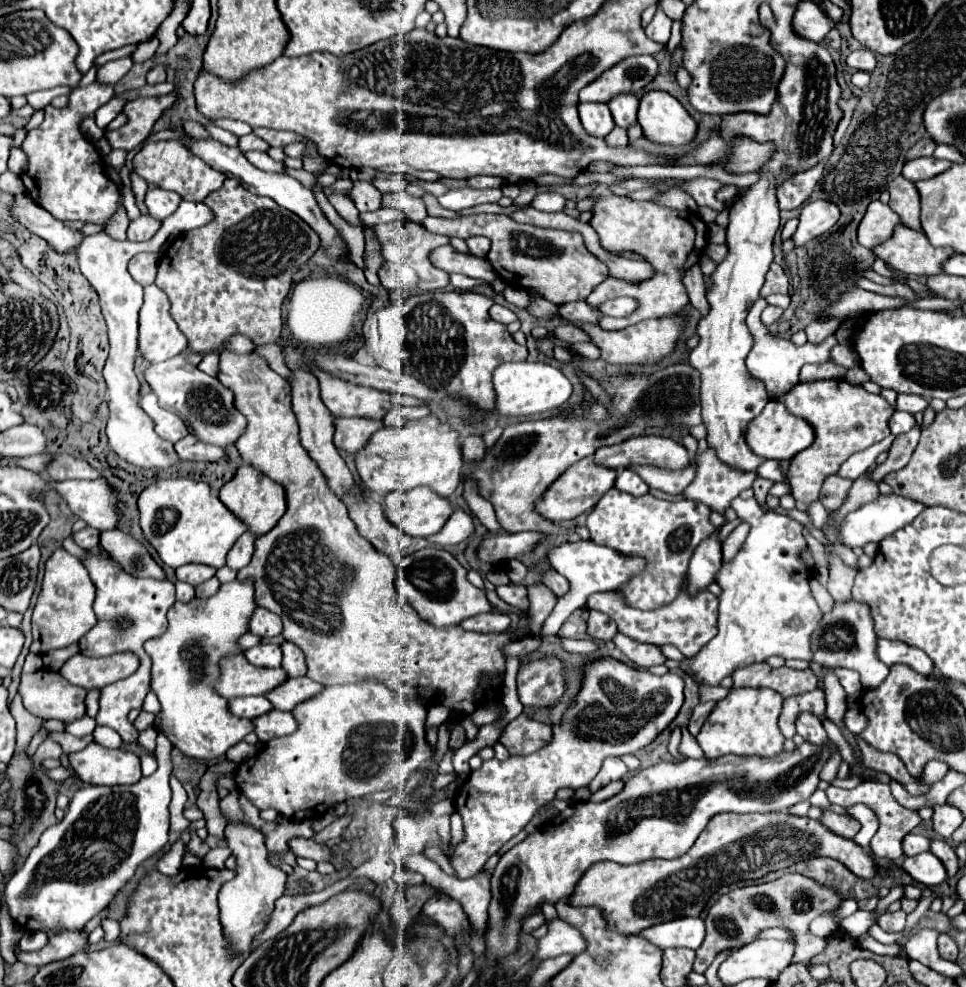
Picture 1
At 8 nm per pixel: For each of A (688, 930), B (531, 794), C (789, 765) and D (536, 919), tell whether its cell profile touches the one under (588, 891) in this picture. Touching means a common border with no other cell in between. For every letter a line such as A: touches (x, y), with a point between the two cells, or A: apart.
A: touches (667, 921)
B: apart
C: touches (679, 855)
D: apart

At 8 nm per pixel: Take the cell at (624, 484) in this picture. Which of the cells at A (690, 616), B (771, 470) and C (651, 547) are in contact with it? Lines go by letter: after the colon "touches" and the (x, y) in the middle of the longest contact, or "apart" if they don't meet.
A: apart
B: apart
C: touches (630, 493)

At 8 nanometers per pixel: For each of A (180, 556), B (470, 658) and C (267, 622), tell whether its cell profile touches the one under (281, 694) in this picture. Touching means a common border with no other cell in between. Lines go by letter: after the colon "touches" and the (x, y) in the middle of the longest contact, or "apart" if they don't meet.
A: apart
B: touches (315, 681)
C: apart

